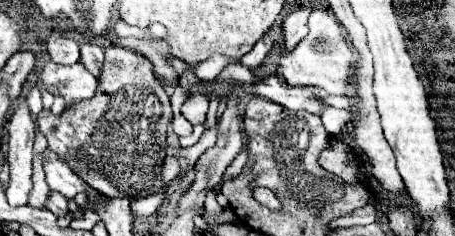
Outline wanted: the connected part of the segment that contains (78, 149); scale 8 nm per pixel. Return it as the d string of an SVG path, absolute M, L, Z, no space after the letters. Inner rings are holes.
M114 45L108 47L108 49L106 49L106 59L104 59L102 77L100 77L100 81L98 81L98 89L96 89L94 99L82 101L82 103L78 103L78 105L74 105L74 107L68 107L62 117L52 115L50 111L42 111L38 117L44 117L44 121L40 121L38 125L40 125L40 131L42 131L42 133L46 135L46 139L48 139L48 149L56 151L56 153L72 167L72 171L78 173L92 189L96 189L96 191L100 191L100 193L104 193L104 195L108 195L108 197L142 199L142 197L148 197L148 195L156 193L156 191L162 187L160 173L162 173L162 163L164 163L164 157L166 157L166 153L164 153L164 147L166 147L166 127L168 127L168 123L172 121L172 107L170 107L170 95L166 93L164 85L156 79L156 75L154 75L154 65L152 65L146 57L136 55L136 53L132 53L130 49L122 49L122 47L114 47Z

